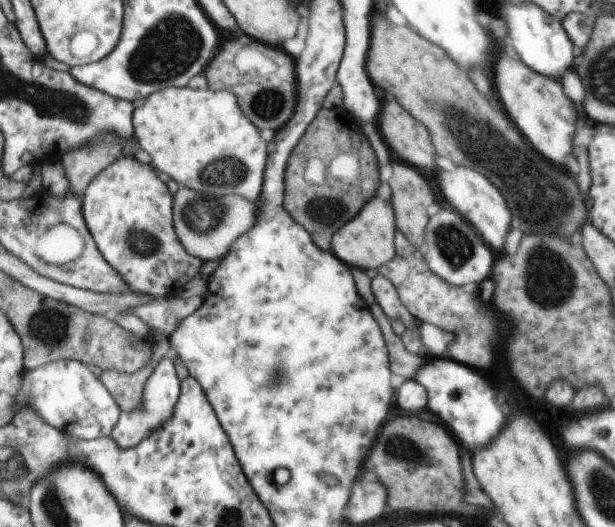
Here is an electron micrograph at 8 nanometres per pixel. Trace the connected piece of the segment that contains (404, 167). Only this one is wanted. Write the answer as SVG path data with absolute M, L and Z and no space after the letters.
M389 161L387 165L386 180L391 189L390 206L394 217L394 229L401 230L413 248L422 250L425 224L428 224L429 216L435 214L441 206L435 202L427 181L423 180L417 171L410 165Z

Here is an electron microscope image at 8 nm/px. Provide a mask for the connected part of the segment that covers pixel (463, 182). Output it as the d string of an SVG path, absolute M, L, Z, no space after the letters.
M455 168L451 172L436 171L437 188L445 200L445 204L454 209L459 216L463 216L483 243L493 250L505 250L505 236L509 232L509 220L513 220L513 214L509 214L504 194L497 190L487 177L470 168Z

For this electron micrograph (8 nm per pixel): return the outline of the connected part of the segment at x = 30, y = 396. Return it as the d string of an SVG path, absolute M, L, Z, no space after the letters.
M77 360L55 361L39 365L34 370L27 369L21 380L15 417L25 408L35 408L41 420L68 436L89 441L112 436L122 414L119 402L101 378Z

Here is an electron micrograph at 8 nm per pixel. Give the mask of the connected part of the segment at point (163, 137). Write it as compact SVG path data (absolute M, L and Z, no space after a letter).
M170 87L158 91L136 109L134 126L136 127L135 138L151 158L154 169L166 173L180 186L212 196L239 194L250 200L259 199L261 186L264 183L264 172L267 170L265 167L267 144L259 138L256 126L241 113L231 92L227 90L213 92L209 87L206 90Z

